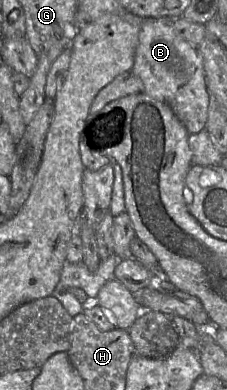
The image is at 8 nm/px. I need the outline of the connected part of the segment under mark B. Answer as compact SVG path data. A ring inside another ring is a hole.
M144 18L139 31L134 64L130 70L143 83L143 94L167 104L189 134L205 130L209 92L203 60L198 49L179 37L173 28L175 18Z

